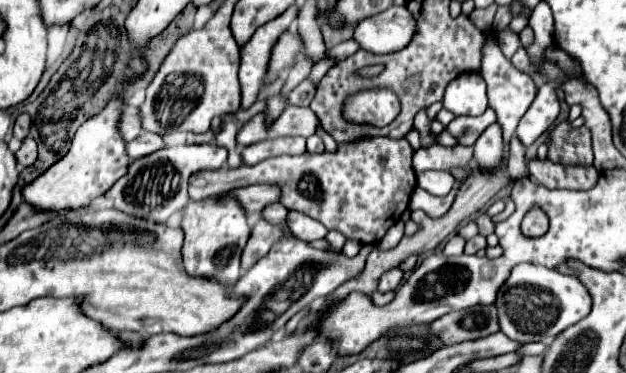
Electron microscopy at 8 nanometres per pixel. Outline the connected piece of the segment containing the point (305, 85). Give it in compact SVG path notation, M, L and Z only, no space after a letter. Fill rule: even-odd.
M311 79L301 81L291 93L289 93L289 103L291 105L299 105L299 107L309 107L311 99L315 97L315 83Z

